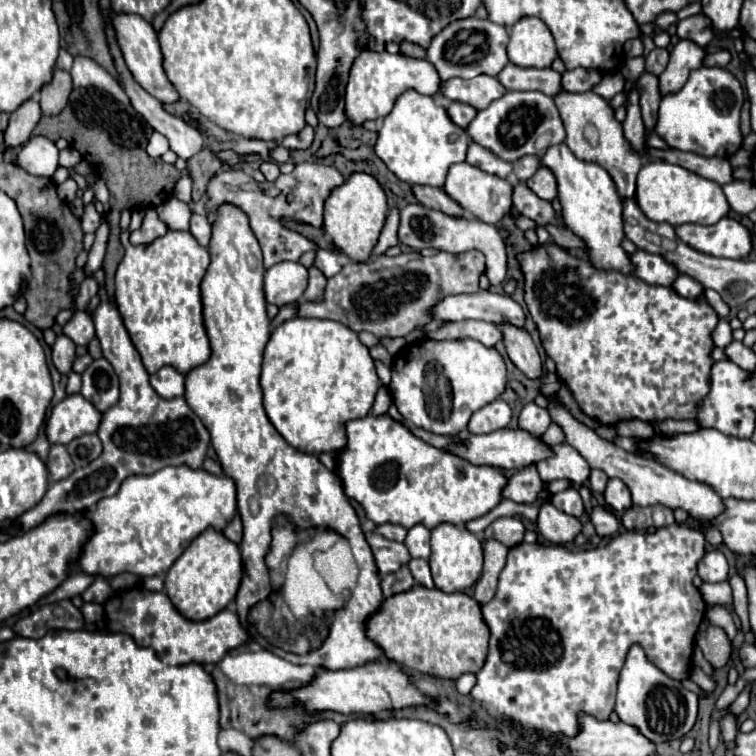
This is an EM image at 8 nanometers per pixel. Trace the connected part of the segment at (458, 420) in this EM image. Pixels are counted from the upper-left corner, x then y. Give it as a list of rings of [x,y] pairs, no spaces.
[[[422,339],[394,357],[392,383],[388,387],[402,417],[416,427],[438,435],[458,435],[474,411],[494,401],[506,385],[506,365],[500,353],[478,341]]]

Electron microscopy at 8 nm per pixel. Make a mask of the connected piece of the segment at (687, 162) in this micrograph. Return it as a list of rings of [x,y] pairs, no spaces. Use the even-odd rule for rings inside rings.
[[[650,149],[652,157],[664,159],[668,163],[680,165],[696,175],[702,175],[710,181],[716,181],[720,185],[726,185],[730,181],[734,181],[732,177],[732,165],[728,163],[728,159],[722,157],[700,157],[696,153],[684,153],[678,149],[668,149],[668,151],[658,151],[658,149]]]

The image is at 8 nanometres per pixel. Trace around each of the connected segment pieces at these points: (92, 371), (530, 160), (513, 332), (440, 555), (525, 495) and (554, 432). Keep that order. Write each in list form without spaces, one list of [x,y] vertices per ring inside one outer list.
[[[100,357],[94,359],[82,373],[82,397],[88,399],[100,413],[118,401],[118,377],[112,365]]]
[[[528,155],[528,157],[520,157],[512,165],[514,165],[514,177],[524,183],[524,181],[528,181],[528,177],[532,177],[536,173],[536,169],[540,167],[540,161],[538,161],[538,157]]]
[[[496,325],[504,337],[504,345],[512,363],[522,369],[528,377],[542,375],[542,359],[538,349],[526,329],[516,329],[516,325]]]
[[[444,523],[432,531],[430,569],[432,569],[432,579],[438,589],[446,593],[454,593],[454,591],[464,591],[472,587],[482,573],[482,561],[484,561],[482,541],[468,529],[460,529],[456,525]]]
[[[532,463],[508,479],[508,485],[504,487],[502,495],[506,499],[520,503],[520,505],[530,505],[540,497],[542,491],[544,491],[544,483],[542,483],[542,479],[536,473],[536,467]]]
[[[552,423],[548,427],[548,431],[542,435],[542,441],[544,441],[544,445],[556,445],[558,441],[564,441],[564,431],[560,429],[560,425]]]

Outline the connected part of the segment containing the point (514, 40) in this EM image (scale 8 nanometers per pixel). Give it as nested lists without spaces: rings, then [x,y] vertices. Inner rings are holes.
[[[522,17],[508,43],[508,59],[520,67],[550,67],[556,59],[556,43],[550,29],[538,17]]]

